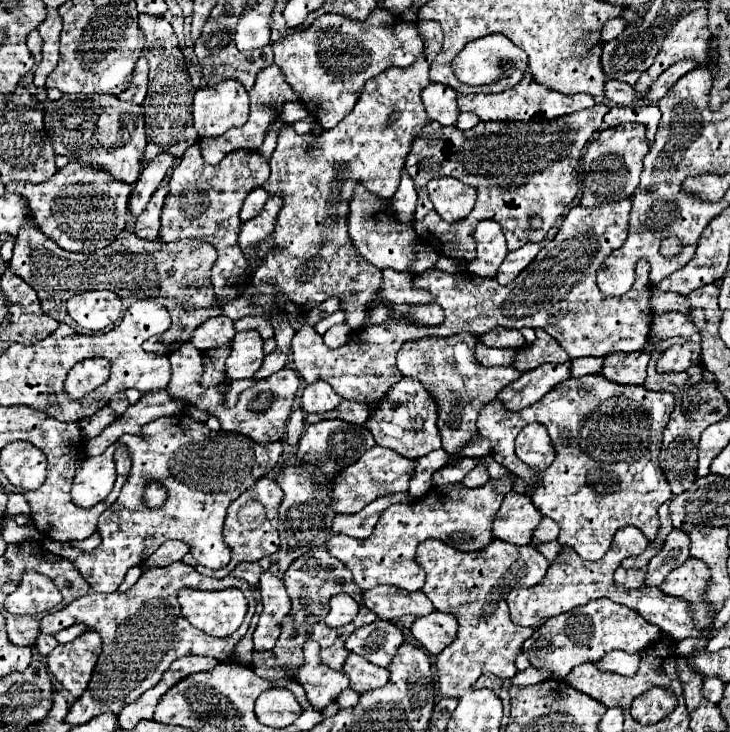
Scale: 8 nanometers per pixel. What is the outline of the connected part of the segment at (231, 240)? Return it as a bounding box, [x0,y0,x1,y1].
[161,145,269,299]

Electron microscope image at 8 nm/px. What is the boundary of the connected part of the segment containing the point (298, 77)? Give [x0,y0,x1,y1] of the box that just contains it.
[273,9,423,129]

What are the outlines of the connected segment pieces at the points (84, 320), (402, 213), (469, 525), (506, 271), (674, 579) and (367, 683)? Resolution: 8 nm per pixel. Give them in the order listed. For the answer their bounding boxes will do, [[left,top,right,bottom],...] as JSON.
[[67,291,121,331],[391,175,417,225],[327,479,511,591],[495,243,541,285],[659,559,713,627],[343,655,389,693]]

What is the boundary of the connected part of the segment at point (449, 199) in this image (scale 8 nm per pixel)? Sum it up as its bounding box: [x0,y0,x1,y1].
[427,177,477,223]

